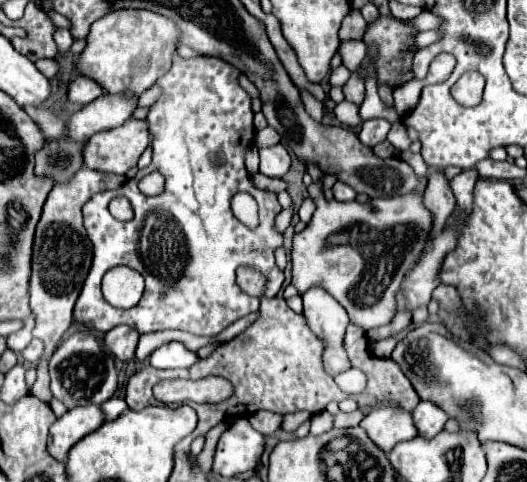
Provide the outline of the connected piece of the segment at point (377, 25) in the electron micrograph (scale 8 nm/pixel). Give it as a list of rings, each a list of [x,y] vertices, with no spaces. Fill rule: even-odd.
[[[379,16],[365,34],[365,44],[375,42],[379,46],[377,58],[377,74],[379,82],[387,82],[391,86],[399,86],[413,78],[411,58],[415,50],[411,48],[415,30],[394,17]]]

